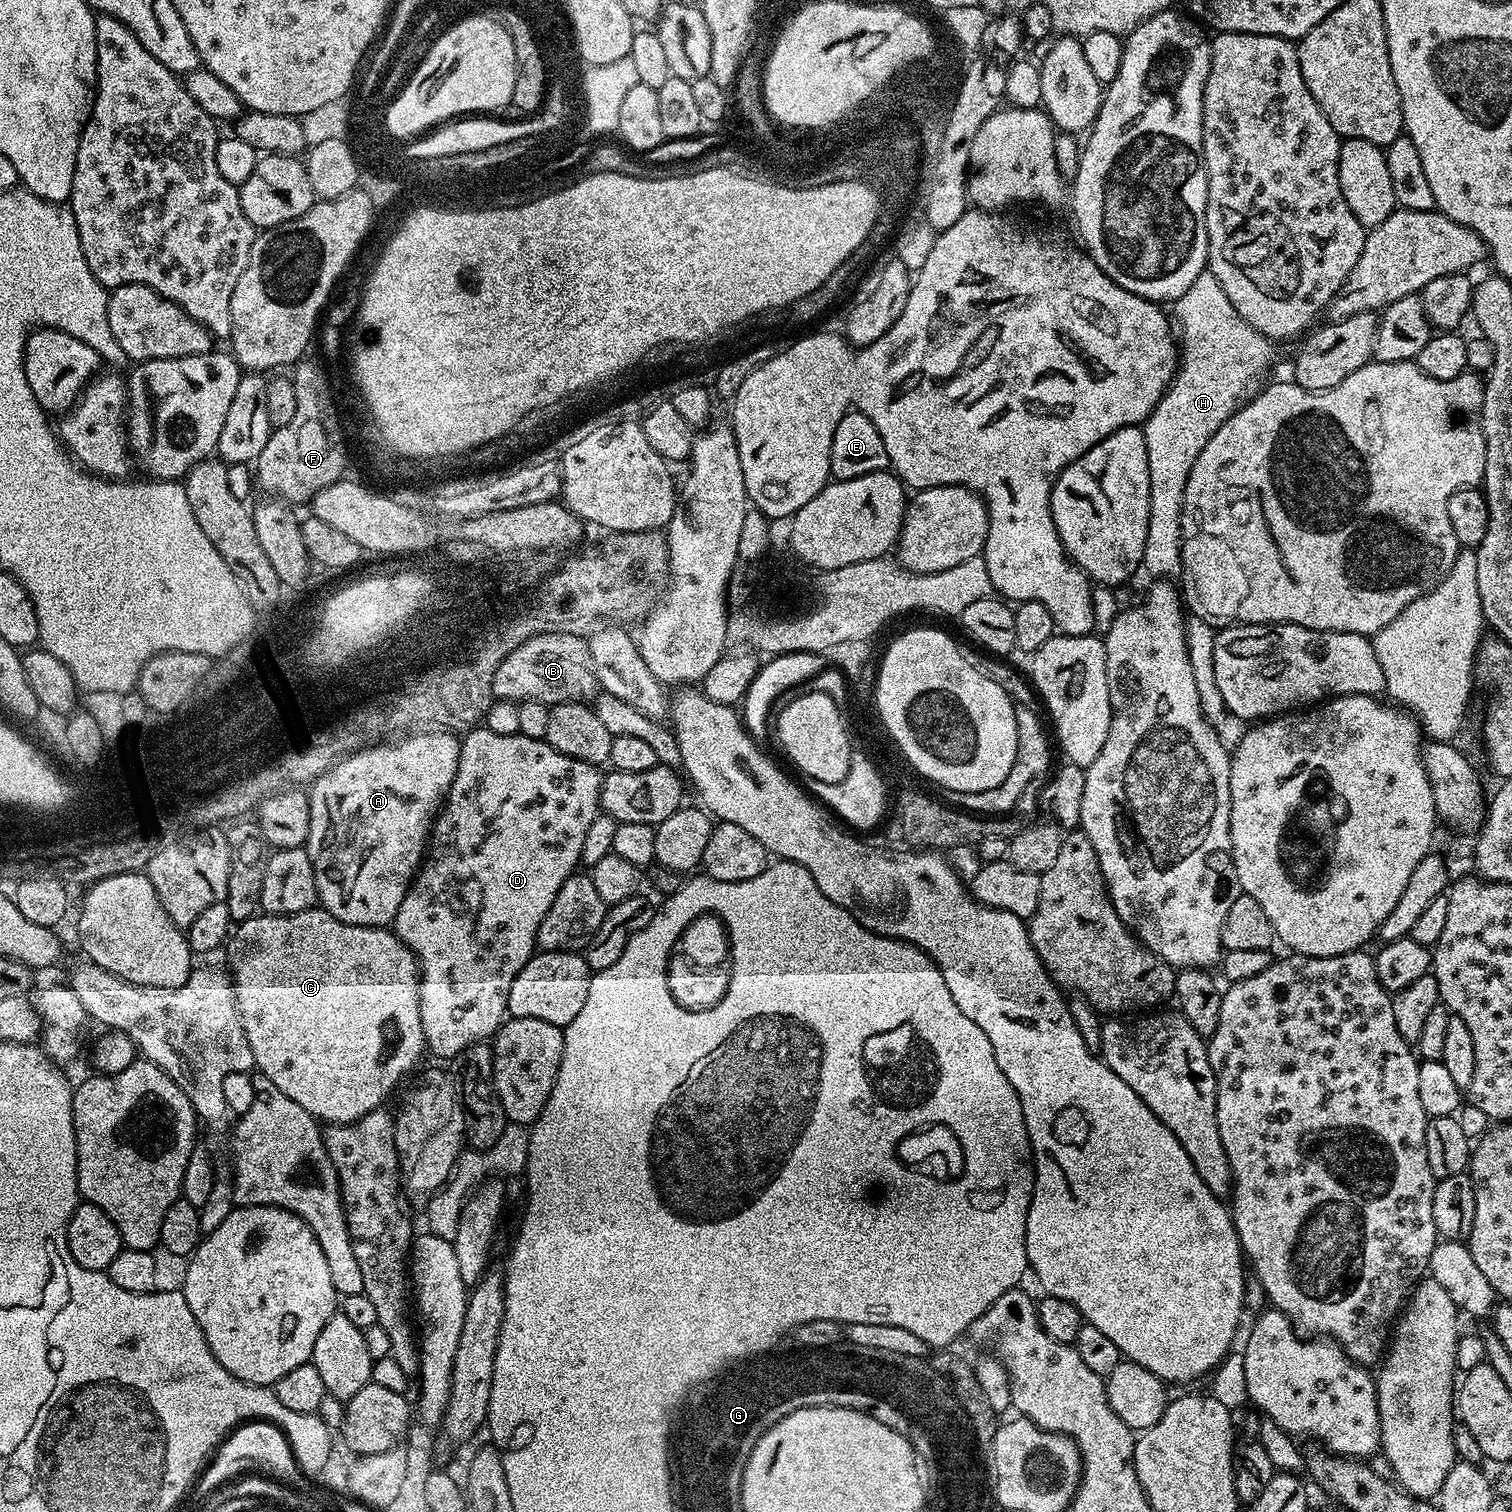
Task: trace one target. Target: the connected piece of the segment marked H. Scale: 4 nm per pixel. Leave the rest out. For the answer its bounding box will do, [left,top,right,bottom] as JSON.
[1142,270,1272,578]

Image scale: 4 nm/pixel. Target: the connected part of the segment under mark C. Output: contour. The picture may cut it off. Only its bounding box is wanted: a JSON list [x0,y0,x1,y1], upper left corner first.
[226,906,426,1125]

